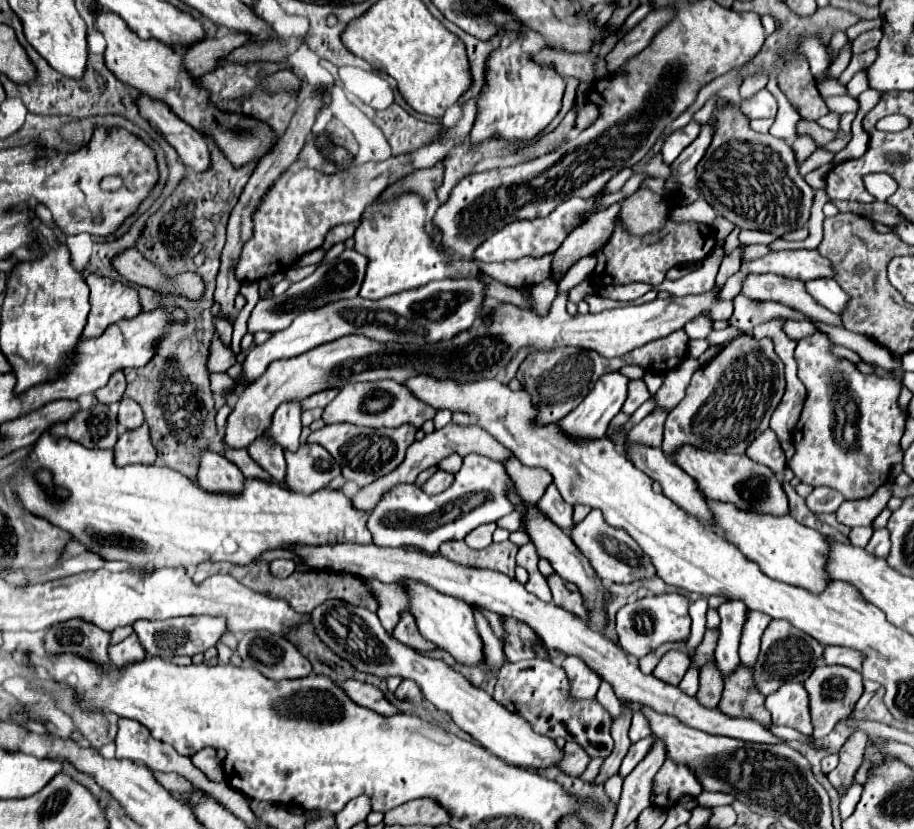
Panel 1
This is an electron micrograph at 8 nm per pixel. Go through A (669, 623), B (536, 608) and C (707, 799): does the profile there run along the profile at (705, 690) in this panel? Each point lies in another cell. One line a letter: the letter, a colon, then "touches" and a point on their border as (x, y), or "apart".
A: apart
B: touches (703, 705)
C: apart

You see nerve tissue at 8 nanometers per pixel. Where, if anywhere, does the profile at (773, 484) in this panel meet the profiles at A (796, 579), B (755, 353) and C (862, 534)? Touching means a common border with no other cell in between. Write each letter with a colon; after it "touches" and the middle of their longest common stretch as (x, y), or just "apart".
A: touches (746, 510)
B: touches (707, 450)
C: apart

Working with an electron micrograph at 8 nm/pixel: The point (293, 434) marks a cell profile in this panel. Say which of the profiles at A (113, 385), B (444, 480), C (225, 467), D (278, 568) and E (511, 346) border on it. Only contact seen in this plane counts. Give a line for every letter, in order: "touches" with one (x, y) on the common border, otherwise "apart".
A: apart
B: apart
C: apart
D: apart
E: touches (276, 409)

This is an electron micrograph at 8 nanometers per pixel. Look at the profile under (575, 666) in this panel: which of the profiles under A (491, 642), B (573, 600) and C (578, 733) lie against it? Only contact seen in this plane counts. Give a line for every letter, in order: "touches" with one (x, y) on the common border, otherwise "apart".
A: apart
B: apart
C: touches (569, 686)

